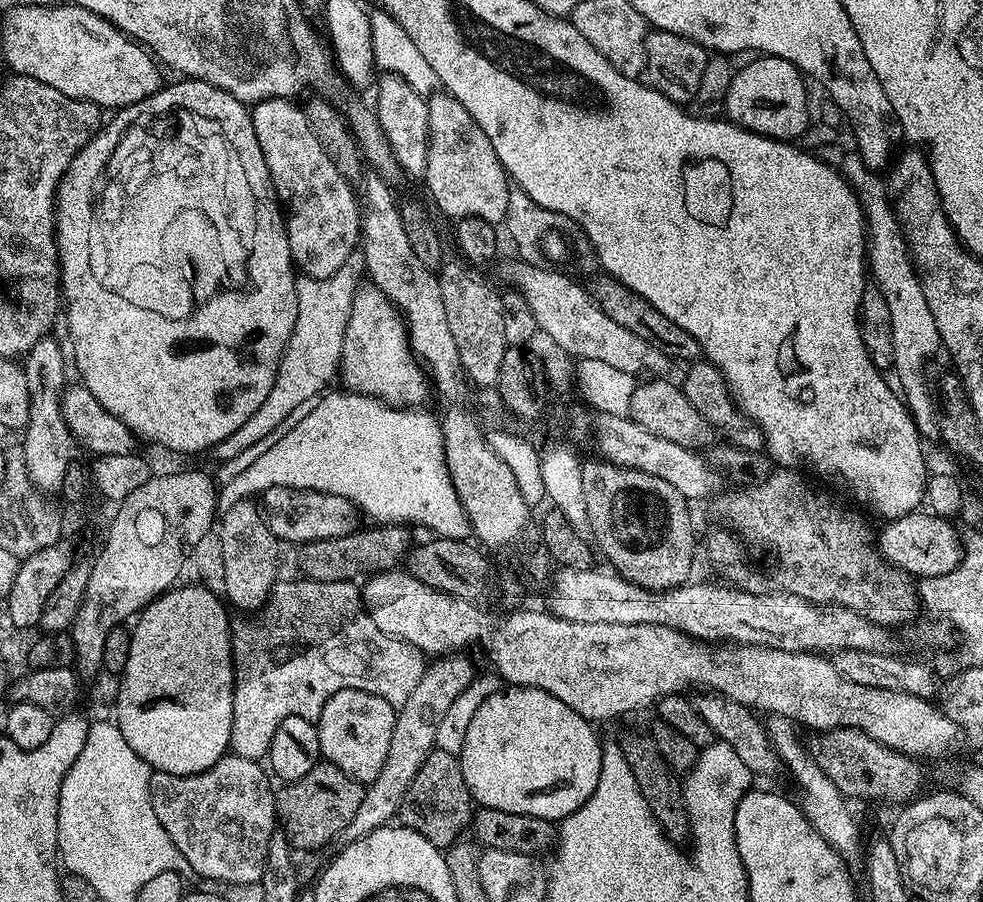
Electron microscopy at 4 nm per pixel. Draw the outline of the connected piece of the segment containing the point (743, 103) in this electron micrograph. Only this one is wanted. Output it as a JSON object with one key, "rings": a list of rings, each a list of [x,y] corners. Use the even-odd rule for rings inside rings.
{"rings":[[[757,55],[749,64],[744,64],[735,69],[730,82],[730,90],[726,90],[724,112],[727,119],[740,128],[769,136],[771,140],[799,141],[799,136],[808,128],[808,88],[806,77],[799,68],[796,68],[786,58],[777,56]]]}

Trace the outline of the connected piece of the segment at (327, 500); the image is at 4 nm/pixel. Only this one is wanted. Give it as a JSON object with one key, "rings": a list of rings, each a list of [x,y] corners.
{"rings":[[[270,486],[262,493],[262,511],[268,529],[276,536],[277,541],[289,540],[295,546],[303,546],[314,540],[329,540],[357,531],[357,509],[346,498],[302,490],[290,486]]]}

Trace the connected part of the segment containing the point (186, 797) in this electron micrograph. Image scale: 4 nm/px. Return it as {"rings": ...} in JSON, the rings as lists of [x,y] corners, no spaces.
{"rings":[[[229,752],[215,763],[210,770],[200,771],[198,774],[192,775],[176,775],[166,774],[165,772],[155,771],[151,778],[151,802],[154,806],[154,812],[158,817],[158,822],[162,824],[162,828],[166,830],[166,834],[170,835],[170,840],[177,846],[179,852],[187,860],[189,869],[198,875],[216,880],[218,882],[230,882],[232,884],[252,884],[257,885],[264,876],[266,852],[269,849],[270,838],[276,831],[278,821],[276,818],[276,800],[274,788],[271,788],[271,779],[263,765],[259,761],[248,758],[242,758],[240,755]]]}

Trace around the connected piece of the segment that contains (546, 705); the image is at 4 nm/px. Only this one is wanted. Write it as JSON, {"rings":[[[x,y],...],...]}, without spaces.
{"rings":[[[504,686],[498,693],[499,699],[512,700],[512,704],[508,704],[504,708],[504,712],[495,712],[492,707],[498,702],[496,696],[486,698],[482,706],[475,711],[474,718],[470,721],[470,728],[466,732],[465,744],[458,755],[460,765],[462,766],[462,778],[464,779],[464,787],[467,795],[472,796],[475,802],[482,808],[493,808],[494,810],[506,810],[510,814],[526,814],[534,818],[542,818],[543,820],[551,820],[559,822],[565,820],[570,814],[574,814],[574,810],[578,810],[586,802],[586,798],[590,798],[590,794],[594,794],[594,786],[598,786],[598,774],[602,770],[602,740],[596,737],[593,725],[586,718],[582,718],[582,714],[578,714],[574,710],[570,710],[570,706],[566,706],[564,702],[558,702],[558,698],[554,698],[554,694],[546,694],[546,690],[541,688],[521,688],[519,686]]]}

